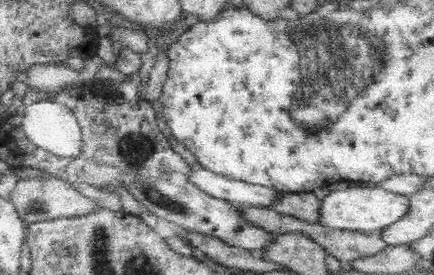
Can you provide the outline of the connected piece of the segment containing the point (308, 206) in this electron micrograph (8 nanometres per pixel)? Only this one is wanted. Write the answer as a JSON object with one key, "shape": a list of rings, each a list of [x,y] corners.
{"shape":[[[286,192],[270,207],[279,213],[296,217],[297,219],[319,224],[321,219],[321,204],[313,192]]]}

